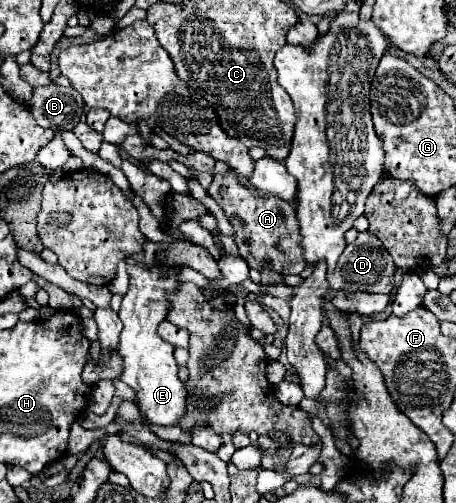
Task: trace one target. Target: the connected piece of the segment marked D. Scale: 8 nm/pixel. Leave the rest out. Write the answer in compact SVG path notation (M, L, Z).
M362 232L362 234L358 234L358 238L352 244L348 244L344 248L334 272L328 276L328 282L330 282L332 290L390 294L394 288L394 260L374 234Z

